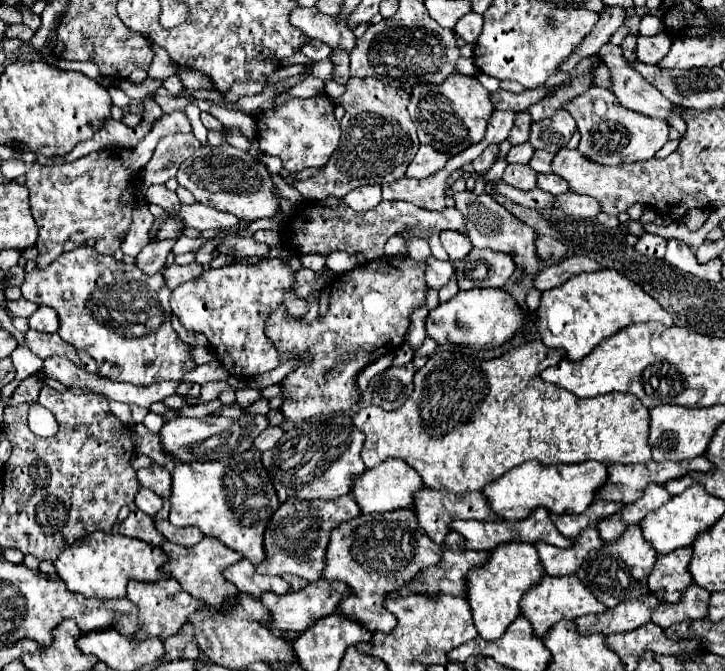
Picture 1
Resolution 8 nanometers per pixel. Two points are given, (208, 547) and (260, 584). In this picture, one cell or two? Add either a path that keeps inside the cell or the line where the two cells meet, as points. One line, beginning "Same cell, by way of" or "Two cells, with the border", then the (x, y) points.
Two cells, with the border (238, 593), (237, 587), (224, 577), (224, 571), (228, 569), (229, 566), (232, 566), (233, 564), (240, 562), (242, 558)

